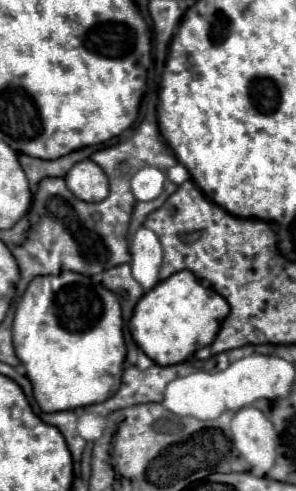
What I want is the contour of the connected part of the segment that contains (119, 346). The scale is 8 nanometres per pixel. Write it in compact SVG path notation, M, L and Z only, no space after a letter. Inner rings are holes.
M63 271L57 277L35 277L25 295L21 297L13 319L13 347L19 361L25 365L27 377L33 385L33 397L41 411L67 411L101 403L117 393L121 385L121 373L125 363L123 319L117 297L101 283L93 283L89 277Z

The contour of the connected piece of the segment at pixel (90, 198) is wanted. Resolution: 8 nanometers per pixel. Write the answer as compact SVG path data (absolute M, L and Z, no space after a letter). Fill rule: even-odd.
M91 159L75 163L71 171L65 175L65 181L67 181L69 191L73 191L77 199L87 201L87 203L97 203L109 195L107 177L103 169Z

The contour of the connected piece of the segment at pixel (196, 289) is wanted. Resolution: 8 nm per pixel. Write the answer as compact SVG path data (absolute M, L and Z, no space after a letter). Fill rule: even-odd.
M179 271L157 283L139 299L129 327L143 353L157 365L167 367L173 363L183 363L199 349L211 345L227 315L229 303L225 303L217 291L203 287L191 271Z

